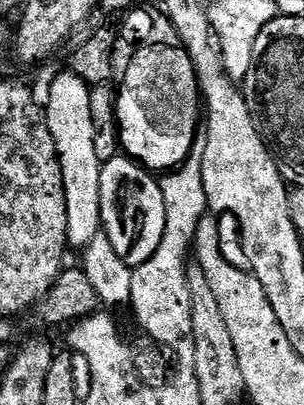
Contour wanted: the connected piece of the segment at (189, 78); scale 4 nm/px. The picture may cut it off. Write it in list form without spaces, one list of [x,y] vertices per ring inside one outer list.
[[[177,44],[145,45],[133,53],[135,55],[124,73],[124,81],[116,97],[121,146],[133,160],[140,162],[151,172],[175,170],[188,158],[200,127],[202,96],[195,65],[186,49]]]

